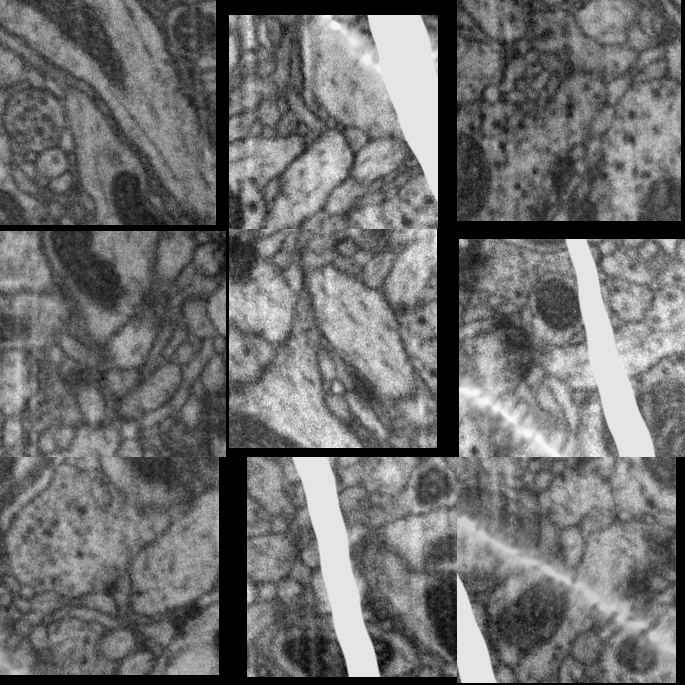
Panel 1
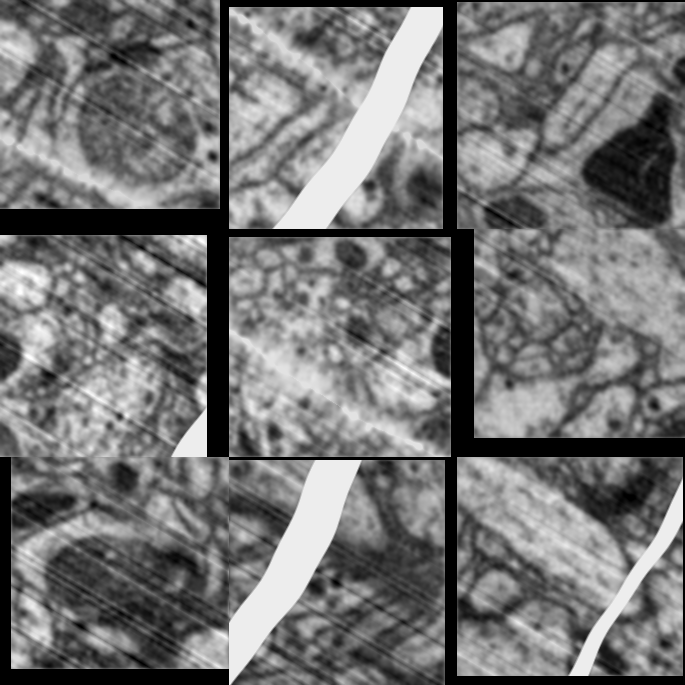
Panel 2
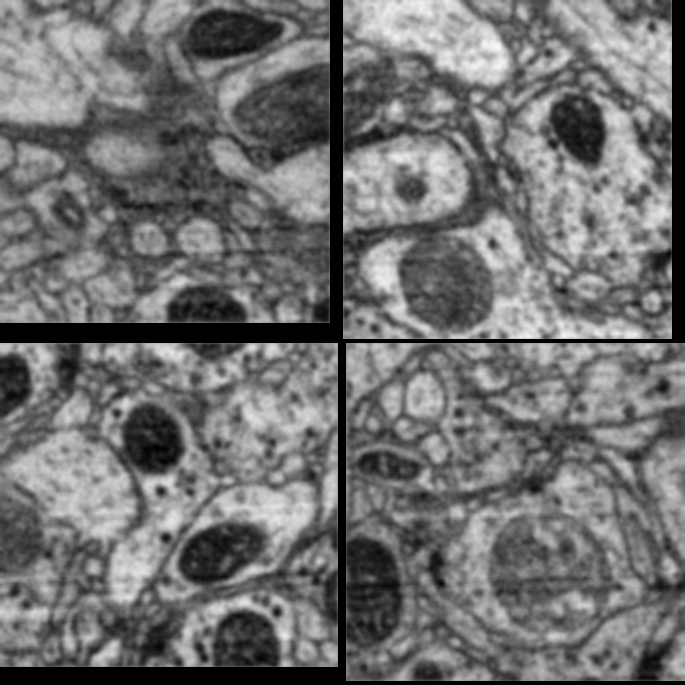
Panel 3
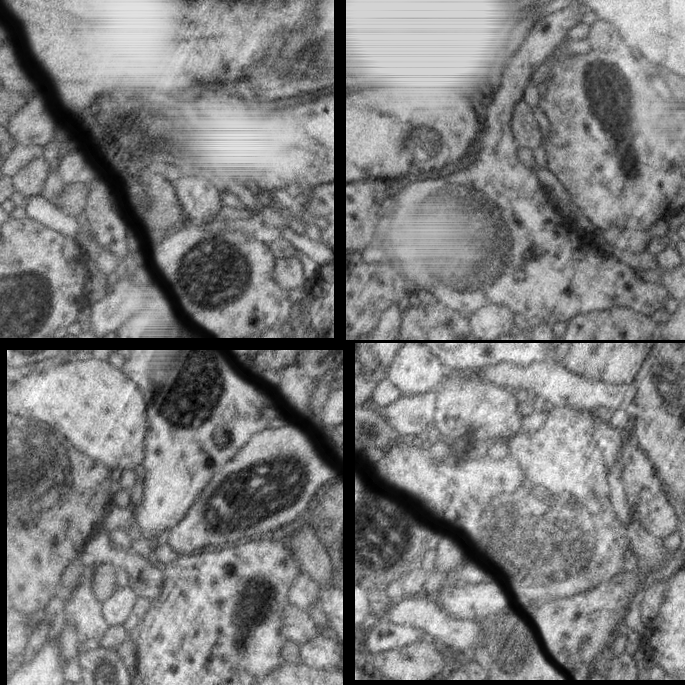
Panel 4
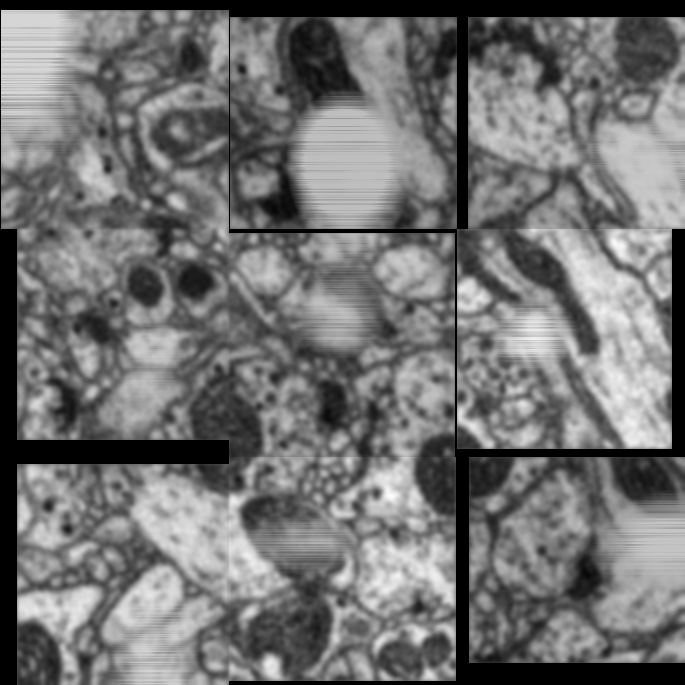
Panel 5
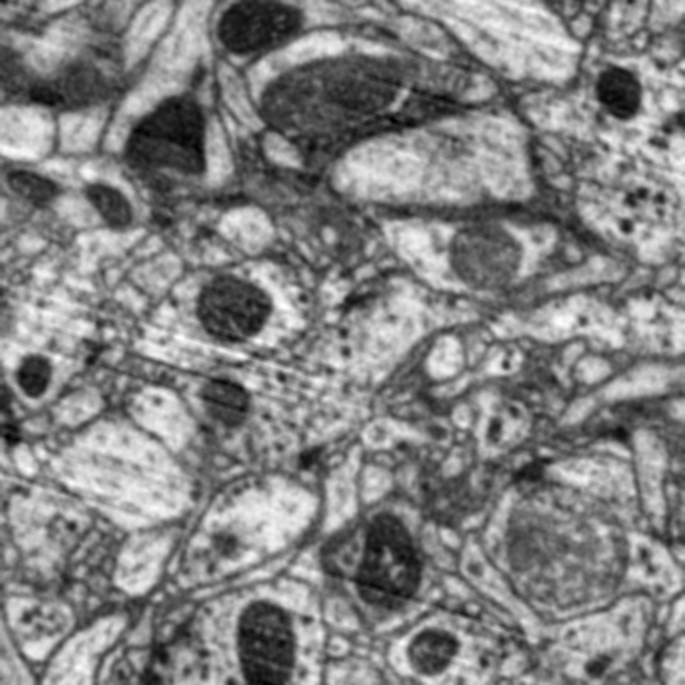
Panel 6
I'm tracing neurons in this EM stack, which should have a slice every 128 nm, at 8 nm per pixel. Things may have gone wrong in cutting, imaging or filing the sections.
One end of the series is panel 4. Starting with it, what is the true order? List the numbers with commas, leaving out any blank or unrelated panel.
4, 3, 6, 2, 1, 5

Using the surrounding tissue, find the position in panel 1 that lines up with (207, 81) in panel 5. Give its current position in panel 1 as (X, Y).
(444, 506)

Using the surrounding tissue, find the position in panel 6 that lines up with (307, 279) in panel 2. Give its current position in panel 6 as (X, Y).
(72, 244)

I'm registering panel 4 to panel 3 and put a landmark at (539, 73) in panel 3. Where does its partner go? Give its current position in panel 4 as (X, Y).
(567, 28)

